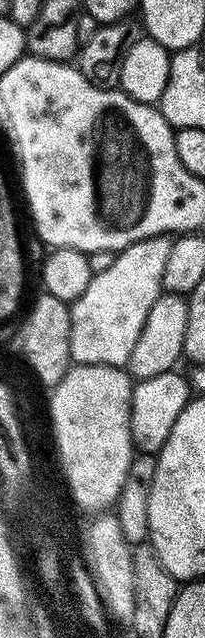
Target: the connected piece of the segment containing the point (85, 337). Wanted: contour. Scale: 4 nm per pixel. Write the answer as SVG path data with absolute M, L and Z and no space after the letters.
M147 238L119 251L106 272L93 274L86 292L70 303L70 352L72 362L82 366L127 367L130 352L138 344L142 324L162 293L166 260L173 239Z

